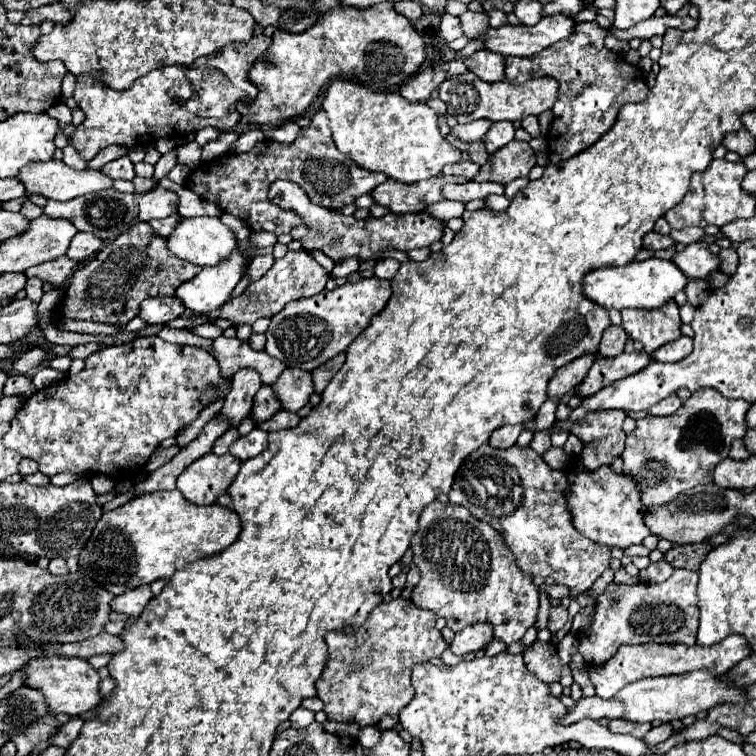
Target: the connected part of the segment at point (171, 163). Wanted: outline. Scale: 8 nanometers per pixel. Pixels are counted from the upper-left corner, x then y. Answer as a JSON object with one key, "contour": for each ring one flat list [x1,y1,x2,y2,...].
{"contour":[[172,150,172,152,164,154,164,156,158,160,158,164,156,164,156,172,154,172,154,178,156,178,156,180,164,178,174,166,176,166,176,152]]}

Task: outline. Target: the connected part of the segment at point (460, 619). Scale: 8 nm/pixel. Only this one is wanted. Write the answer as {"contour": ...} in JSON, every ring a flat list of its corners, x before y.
{"contour":[[438,500,428,504,420,516,420,528,412,538,412,550,414,564,420,568,420,582,412,592,412,602,416,602,420,608,436,612,438,616,444,616,454,632,484,622,492,626,492,636,496,640,512,644,518,642,530,626,534,626,538,614,538,588,532,582,532,574,520,570,514,554,508,550,498,530,474,518,468,508,440,504]]}

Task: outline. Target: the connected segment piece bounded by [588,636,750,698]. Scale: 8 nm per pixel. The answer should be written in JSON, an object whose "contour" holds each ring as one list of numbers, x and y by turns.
{"contour":[[728,636,714,646,684,646,684,644,644,644,644,646,622,646,612,660,604,662,600,668,590,668,590,680,600,698,612,698,620,688,630,682,648,676,668,676,668,674,684,674,698,668,708,668,716,674,730,672,740,660,750,656,748,644,742,636]]}

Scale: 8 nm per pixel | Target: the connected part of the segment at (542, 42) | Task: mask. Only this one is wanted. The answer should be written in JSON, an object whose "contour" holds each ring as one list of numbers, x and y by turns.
{"contour":[[552,14,544,16,540,24,536,26,502,26,502,28,490,28,482,40,488,50,500,52,502,56,522,56,530,58,536,52,542,52,544,48,566,40,574,34,576,20,572,16,564,14]]}

